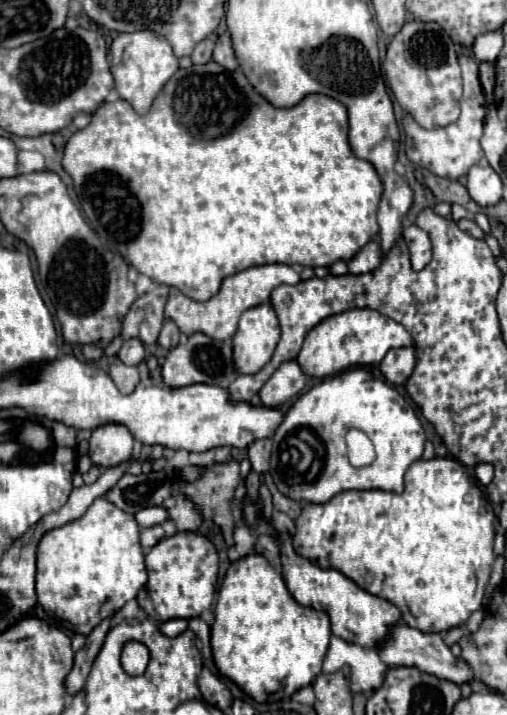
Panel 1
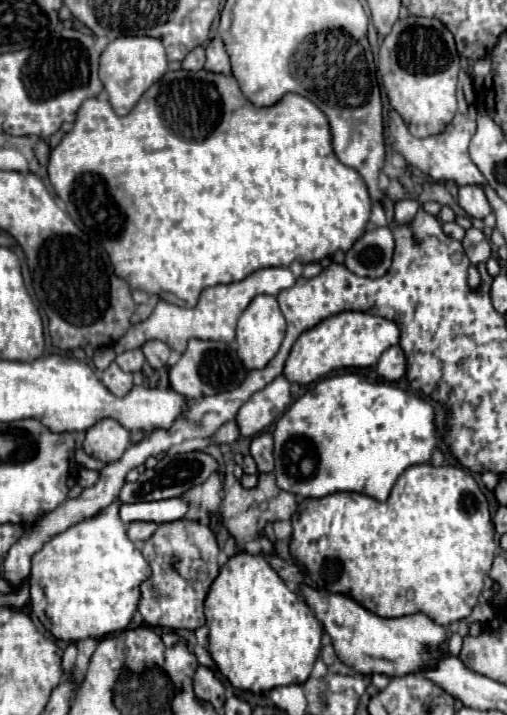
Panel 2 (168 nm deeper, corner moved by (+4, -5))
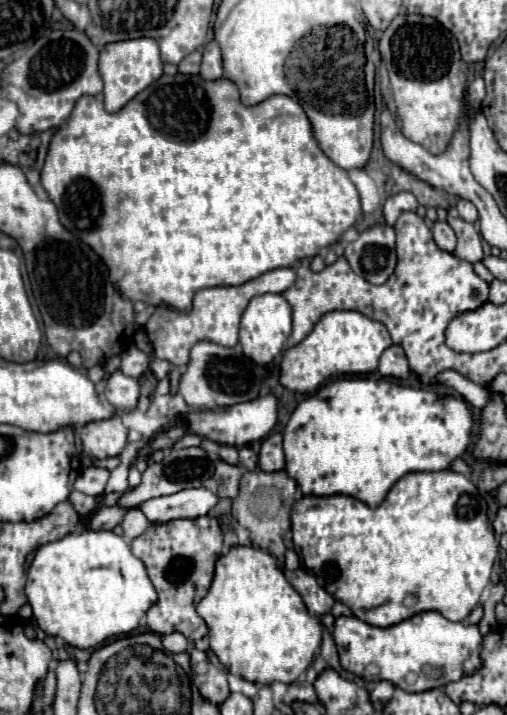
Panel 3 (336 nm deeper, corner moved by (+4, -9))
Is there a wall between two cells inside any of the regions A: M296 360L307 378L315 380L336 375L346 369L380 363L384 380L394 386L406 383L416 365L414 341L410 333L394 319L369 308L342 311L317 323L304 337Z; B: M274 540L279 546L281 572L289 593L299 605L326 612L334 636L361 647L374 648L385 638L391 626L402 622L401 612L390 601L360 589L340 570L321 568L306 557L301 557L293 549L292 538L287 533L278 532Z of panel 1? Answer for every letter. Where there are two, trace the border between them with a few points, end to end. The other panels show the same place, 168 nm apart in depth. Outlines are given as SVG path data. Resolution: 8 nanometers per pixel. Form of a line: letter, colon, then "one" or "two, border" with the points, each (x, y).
A: two, border (413, 346), (392, 348), (380, 362)
B: one

